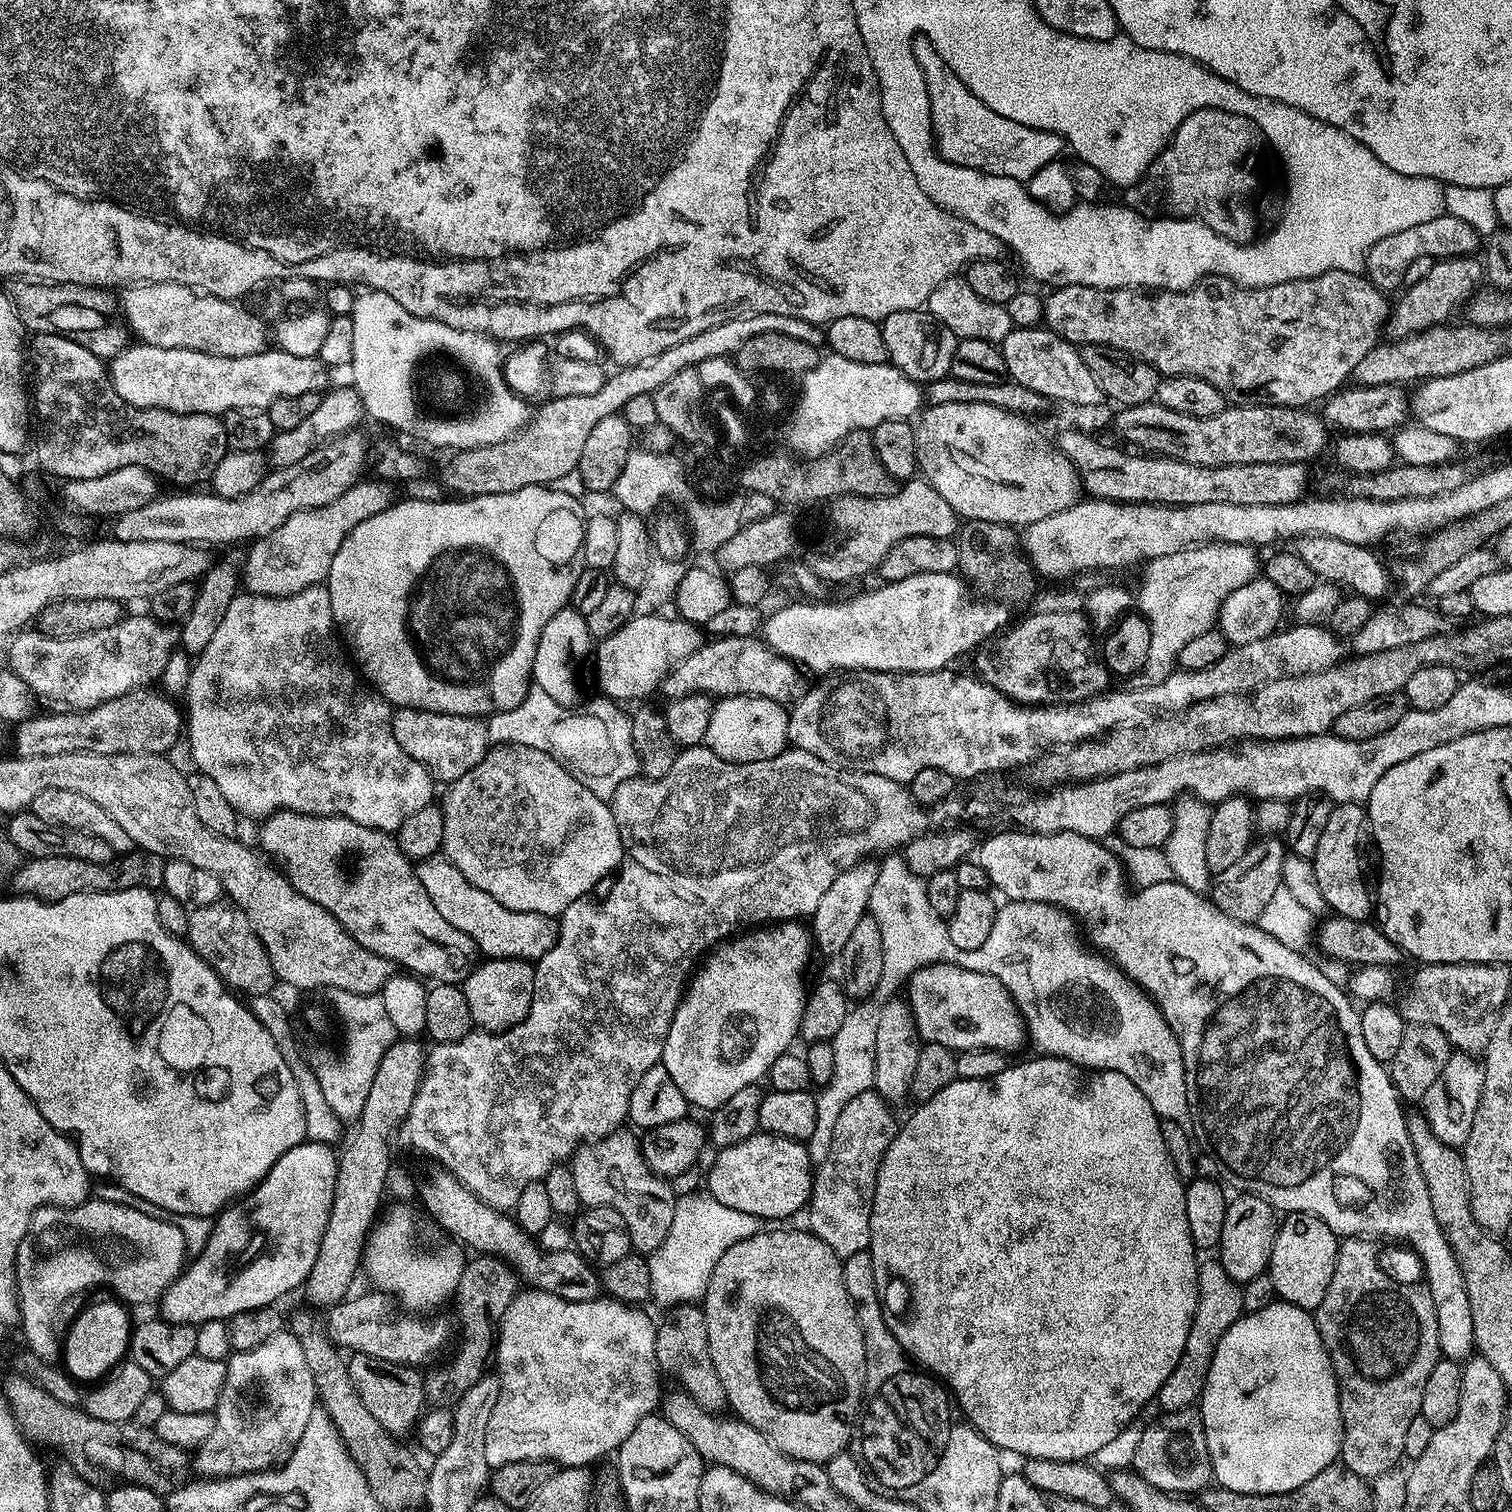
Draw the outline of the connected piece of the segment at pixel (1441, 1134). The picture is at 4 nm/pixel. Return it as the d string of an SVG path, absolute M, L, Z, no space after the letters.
M1453 1051L1446 1062L1439 1081L1426 1090L1422 1101L1422 1115L1433 1135L1452 1149L1459 1149L1470 1138L1470 1126L1474 1126L1474 1114L1478 1114L1478 1102L1482 1102L1484 1065L1473 1055Z

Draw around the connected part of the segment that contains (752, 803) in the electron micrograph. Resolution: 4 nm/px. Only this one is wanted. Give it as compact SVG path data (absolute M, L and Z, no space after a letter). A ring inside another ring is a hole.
M707 746L686 748L677 751L674 766L670 769L670 774L666 774L666 778L657 780L633 778L622 782L622 786L618 786L618 790L612 795L610 807L614 814L614 822L618 822L618 834L624 843L626 859L618 875L611 881L613 884L608 897L597 908L592 908L591 899L575 900L560 913L558 917L560 933L554 946L542 959L535 961L534 1002L530 1002L530 1014L526 1014L522 1022L518 1022L505 1032L474 1030L458 1042L431 1045L432 1048L426 1056L420 1089L418 1094L414 1094L410 1114L404 1120L402 1136L412 1143L414 1151L425 1152L430 1159L437 1160L447 1175L456 1177L482 1203L497 1210L515 1209L522 1190L526 1190L528 1184L543 1181L544 1176L552 1168L567 1161L578 1148L606 1138L623 1125L620 1123L628 1120L630 1094L634 1094L634 1086L638 1086L642 1074L646 1074L650 1066L661 1063L666 1034L670 1034L670 1022L674 1022L680 997L684 995L686 985L698 961L709 949L727 941L741 930L771 926L786 920L800 922L812 917L814 910L818 910L818 902L822 902L826 890L830 890L834 878L838 878L840 872L846 872L857 864L867 861L875 852L895 853L925 831L925 809L917 804L905 785L882 774L849 770L843 766L827 764L822 758L814 758L814 754L794 747L779 752L774 758L745 764L735 764L718 758L718 754L714 754ZM686 848L706 848L708 852L712 848L714 858L712 862L706 864L714 864L714 868L710 868L710 872L714 870L714 896L698 894L700 900L704 902L696 902L696 910L708 910L708 912L712 910L712 914L680 914L680 910L672 910L672 902L676 896L680 902L686 902L688 896L696 896L690 892L680 894L680 878L676 876L676 870L672 870L680 864L682 850Z

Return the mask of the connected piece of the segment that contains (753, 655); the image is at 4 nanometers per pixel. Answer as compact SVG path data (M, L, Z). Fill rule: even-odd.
M721 636L709 641L709 644L708 641L701 643L700 648L694 650L694 654L669 669L668 675L662 681L662 692L664 690L669 701L696 693L713 698L761 696L781 702L791 701L797 695L796 683L800 680L796 673L799 672L797 665L777 655L761 639L756 636Z

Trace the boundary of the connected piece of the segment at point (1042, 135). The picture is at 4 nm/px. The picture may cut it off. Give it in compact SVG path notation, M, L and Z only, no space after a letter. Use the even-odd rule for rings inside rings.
M912 28L912 32L908 32L908 36L904 36L904 40L908 40L908 52L912 52L912 64L916 64L916 72L924 72L926 116L932 126L928 132L928 148L932 148L932 156L936 156L936 160L940 160L940 164L948 164L948 168L964 168L964 172L976 172L976 176L988 176L988 180L1012 180L1012 184L1016 184L1016 188L1020 188L1020 192L1026 193L1026 198L1030 202L1034 202L1036 208L1040 208L1040 212L1044 212L1044 216L1052 216L1052 220L1057 222L1068 220L1068 216L1072 216L1072 212L1084 212L1084 208L1096 208L1096 204L1064 204L1064 196L1060 196L1060 192L1064 192L1064 180L1076 180L1076 196L1080 196L1080 192L1084 192L1084 188L1080 188L1082 170L1086 165L1092 164L1092 160L1088 160L1088 156L1084 156L1084 152L1080 152L1080 148L1076 148L1076 144L1072 144L1072 136L1068 136L1068 132L1056 132L1056 128L1040 128L1040 124L1028 124L1028 120L1012 120L1012 116L1004 116L1004 112L997 114L996 108L992 108L992 104L988 104L988 100L984 100L984 96L980 96L980 92L976 92L976 88L964 87L960 72L956 72L956 68L952 68L952 64L948 64L948 56L944 56L944 52L940 52L940 44L936 44L936 40L932 40L932 36L928 36L928 32L924 32L924 28ZM959 136L964 136L964 148L952 148L952 143Z

